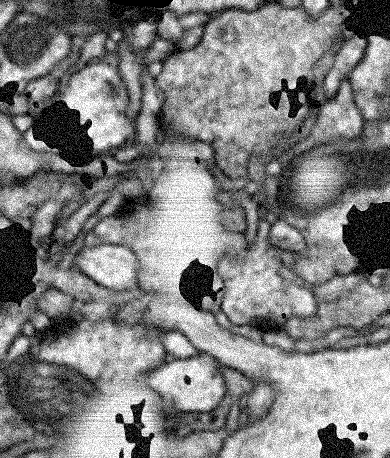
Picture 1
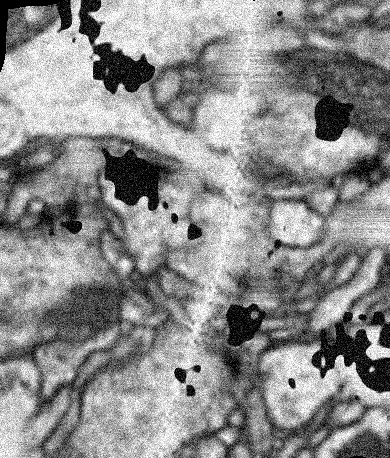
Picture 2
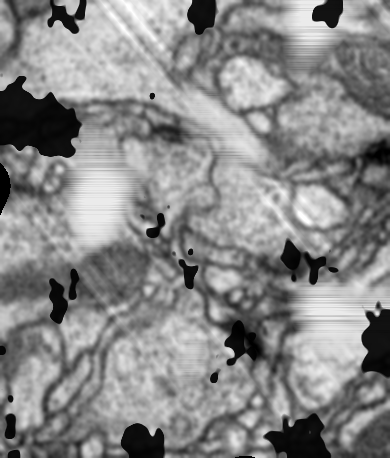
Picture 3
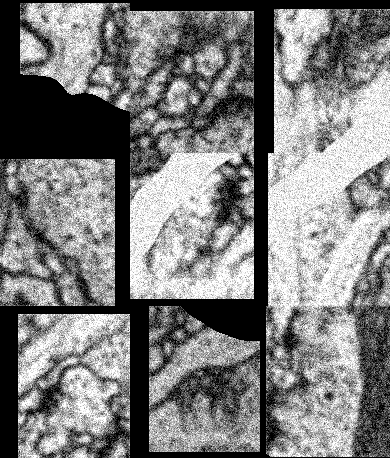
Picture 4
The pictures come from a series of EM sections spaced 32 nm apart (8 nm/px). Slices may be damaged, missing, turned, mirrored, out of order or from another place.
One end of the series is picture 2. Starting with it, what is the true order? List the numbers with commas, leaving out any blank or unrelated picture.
2, 3, 1, 4

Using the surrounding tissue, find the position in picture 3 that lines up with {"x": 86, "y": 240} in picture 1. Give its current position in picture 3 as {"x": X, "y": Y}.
{"x": 343, "y": 235}

